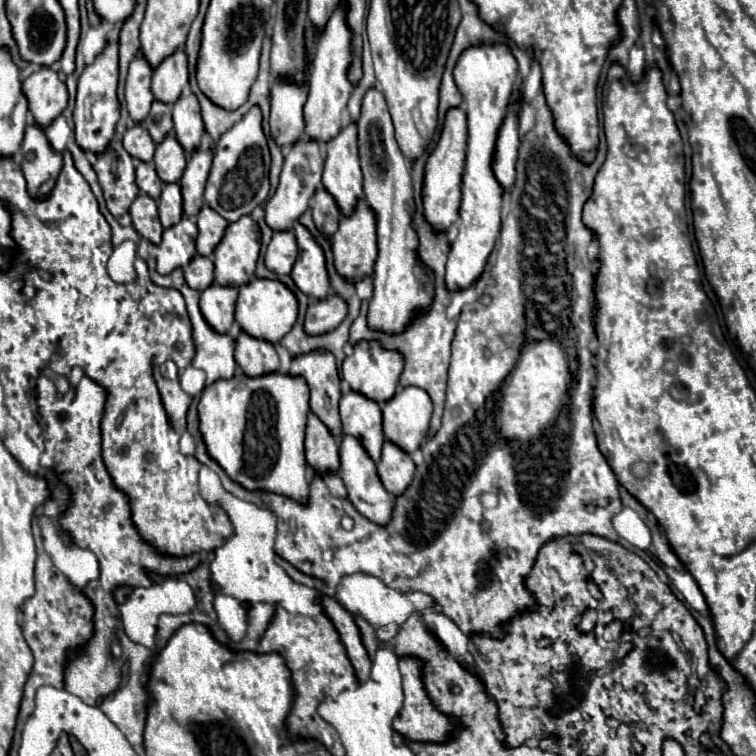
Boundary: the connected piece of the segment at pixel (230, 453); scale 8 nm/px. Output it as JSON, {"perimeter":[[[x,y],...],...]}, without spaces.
{"perimeter":[[[237,369],[231,379],[219,379],[205,387],[197,409],[207,451],[231,479],[251,491],[265,489],[291,495],[291,499],[307,499],[303,441],[309,387],[301,375],[273,371],[249,377]]]}

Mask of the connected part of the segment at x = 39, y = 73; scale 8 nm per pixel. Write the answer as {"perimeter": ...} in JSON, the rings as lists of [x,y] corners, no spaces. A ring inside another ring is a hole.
{"perimeter":[[[39,67],[23,81],[23,91],[29,99],[29,109],[35,123],[41,127],[49,125],[57,115],[63,113],[69,101],[67,85],[51,67]]]}

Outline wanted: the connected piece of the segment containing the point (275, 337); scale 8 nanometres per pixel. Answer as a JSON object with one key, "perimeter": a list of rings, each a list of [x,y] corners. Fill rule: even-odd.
{"perimeter":[[[253,277],[247,285],[239,287],[235,319],[239,321],[243,331],[251,331],[251,335],[255,335],[257,339],[271,339],[271,343],[277,343],[295,325],[297,309],[297,297],[285,283],[277,279]]]}

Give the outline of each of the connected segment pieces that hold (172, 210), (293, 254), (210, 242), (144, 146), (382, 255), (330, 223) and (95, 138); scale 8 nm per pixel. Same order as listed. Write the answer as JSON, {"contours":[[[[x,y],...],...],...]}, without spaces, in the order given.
{"contours":[[[[165,183],[161,197],[159,197],[159,219],[163,227],[171,227],[179,223],[183,217],[183,197],[181,197],[181,185],[179,183]]],[[[275,231],[273,239],[265,253],[265,265],[277,273],[291,273],[291,267],[297,259],[297,239],[293,231]]],[[[203,203],[201,211],[197,213],[197,227],[199,227],[199,237],[197,237],[197,251],[201,255],[211,257],[213,249],[217,247],[217,243],[221,241],[225,227],[229,223],[217,213],[213,211],[207,203]]],[[[137,123],[133,127],[129,127],[123,135],[123,145],[129,151],[131,157],[137,157],[141,161],[151,161],[153,153],[155,153],[155,143],[149,135],[149,131]]],[[[371,87],[361,103],[361,117],[357,121],[357,137],[359,137],[359,157],[363,169],[363,193],[365,201],[377,215],[377,243],[379,257],[375,261],[375,289],[373,299],[369,303],[369,327],[381,329],[387,333],[399,333],[409,323],[409,319],[429,307],[433,293],[425,293],[425,285],[415,275],[417,265],[417,235],[411,227],[411,215],[415,211],[413,203],[413,187],[411,173],[407,165],[407,157],[401,153],[395,127],[387,109],[387,101],[377,87]]],[[[319,185],[313,199],[309,201],[311,209],[313,209],[313,221],[315,225],[325,233],[325,235],[333,235],[337,231],[337,223],[339,223],[339,217],[341,217],[341,211],[333,199],[333,195],[323,187]]],[[[113,39],[105,49],[87,65],[79,77],[77,85],[77,105],[73,111],[75,139],[83,151],[99,153],[113,139],[115,125],[119,121],[119,101],[117,101],[117,61],[119,61],[119,39]]]]}

